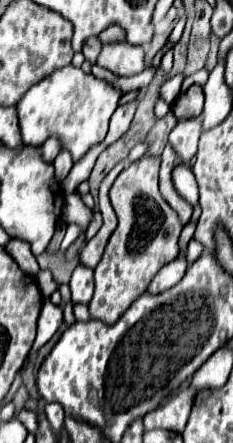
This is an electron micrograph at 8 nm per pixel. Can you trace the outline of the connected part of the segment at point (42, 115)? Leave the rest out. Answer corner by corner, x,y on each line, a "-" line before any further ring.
68,65
58,69
44,81
36,83
16,105
20,117
22,141
26,145
38,147
48,137
56,137
60,147
70,151
74,161
84,157
94,145
102,143
108,133
108,121
118,107
120,91
108,85
102,79
96,79
92,73
86,75
82,69

